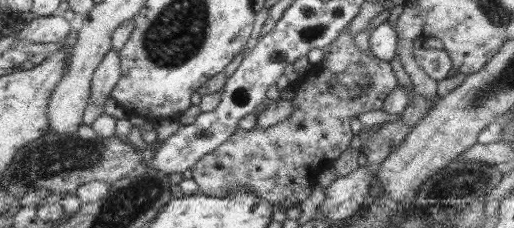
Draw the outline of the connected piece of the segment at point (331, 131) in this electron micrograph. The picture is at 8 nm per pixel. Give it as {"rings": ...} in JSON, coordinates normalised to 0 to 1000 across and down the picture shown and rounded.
{"rings":[[[679,110],[661,162],[632,215],[632,232],[623,281],[584,333],[584,351],[562,373],[572,404],[572,430],[560,439],[576,465],[564,513],[521,566],[504,557],[494,557],[488,575],[463,566],[438,632],[428,636],[416,667],[397,684],[379,719],[375,785],[385,807],[387,846],[436,864],[463,829],[486,829],[490,846],[514,864],[518,882],[529,882],[529,899],[556,912],[564,912],[570,895],[582,904],[603,864],[611,811],[595,811],[595,803],[607,794],[619,759],[626,759],[626,732],[642,746],[642,715],[654,706],[658,680],[665,680],[681,645],[681,610],[685,610],[681,504],[743,482],[751,421],[776,377],[759,272],[741,268],[722,232],[693,206],[689,167],[681,158]]]}

